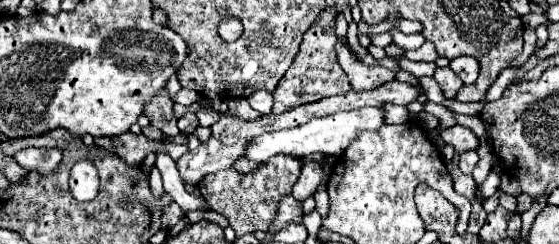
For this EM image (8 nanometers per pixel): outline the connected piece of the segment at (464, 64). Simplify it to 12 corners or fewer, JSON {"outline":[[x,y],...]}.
{"outline":[[456,57],[450,61],[466,85],[478,79],[480,63],[476,57]]}

